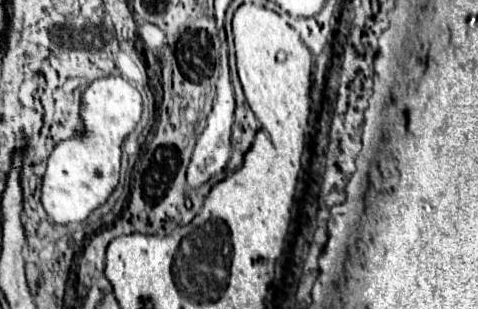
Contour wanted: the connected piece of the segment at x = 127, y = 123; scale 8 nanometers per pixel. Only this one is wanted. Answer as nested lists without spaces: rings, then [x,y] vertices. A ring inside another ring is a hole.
[[[121,76],[99,78],[83,92],[83,106],[79,114],[83,122],[81,134],[71,136],[53,148],[43,176],[41,202],[55,224],[83,222],[117,186],[121,142],[141,118],[141,94]]]

